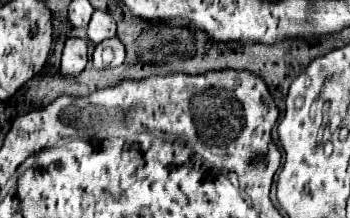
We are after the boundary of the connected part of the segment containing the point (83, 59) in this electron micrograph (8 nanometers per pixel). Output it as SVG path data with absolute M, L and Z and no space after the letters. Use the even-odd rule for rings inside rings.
M69 37L63 47L61 73L79 75L87 65L87 43L77 37Z

